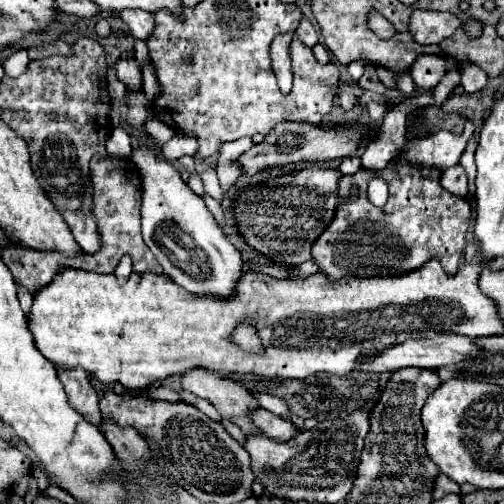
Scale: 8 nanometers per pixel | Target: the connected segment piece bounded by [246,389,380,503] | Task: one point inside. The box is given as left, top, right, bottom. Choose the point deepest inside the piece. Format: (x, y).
(319, 465)

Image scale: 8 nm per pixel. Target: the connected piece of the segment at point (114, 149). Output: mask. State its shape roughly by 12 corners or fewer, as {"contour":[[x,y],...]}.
{"contour":[[116,127],[106,143],[108,155],[130,157],[130,137]]}

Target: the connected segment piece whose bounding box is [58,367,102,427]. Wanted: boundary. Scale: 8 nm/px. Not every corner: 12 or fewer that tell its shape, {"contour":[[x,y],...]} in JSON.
{"contour":[[58,369],[68,399],[96,427],[98,395],[82,369]]}

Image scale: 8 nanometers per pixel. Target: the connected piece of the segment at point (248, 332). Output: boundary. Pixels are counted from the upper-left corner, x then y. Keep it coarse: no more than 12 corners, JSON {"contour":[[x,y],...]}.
{"contour":[[238,325],[232,341],[244,351],[262,351],[254,327]]}

